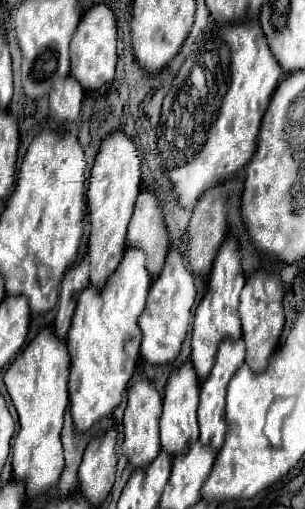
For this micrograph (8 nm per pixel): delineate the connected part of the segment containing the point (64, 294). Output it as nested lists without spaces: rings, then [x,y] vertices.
[[[83,258],[79,264],[75,264],[67,276],[63,278],[61,284],[61,294],[59,294],[59,310],[57,310],[57,318],[55,318],[55,334],[65,340],[69,326],[71,326],[71,318],[77,306],[77,298],[79,294],[89,286],[89,264],[87,258]]]

